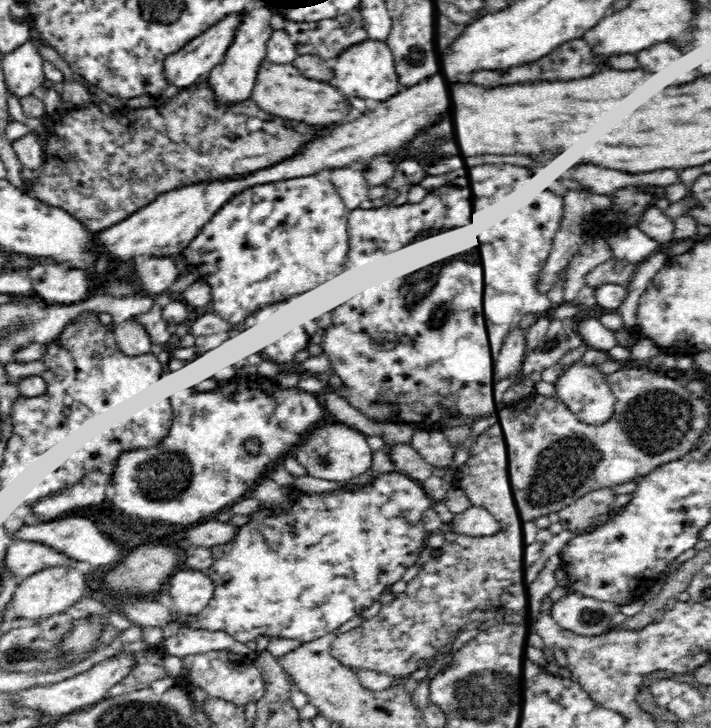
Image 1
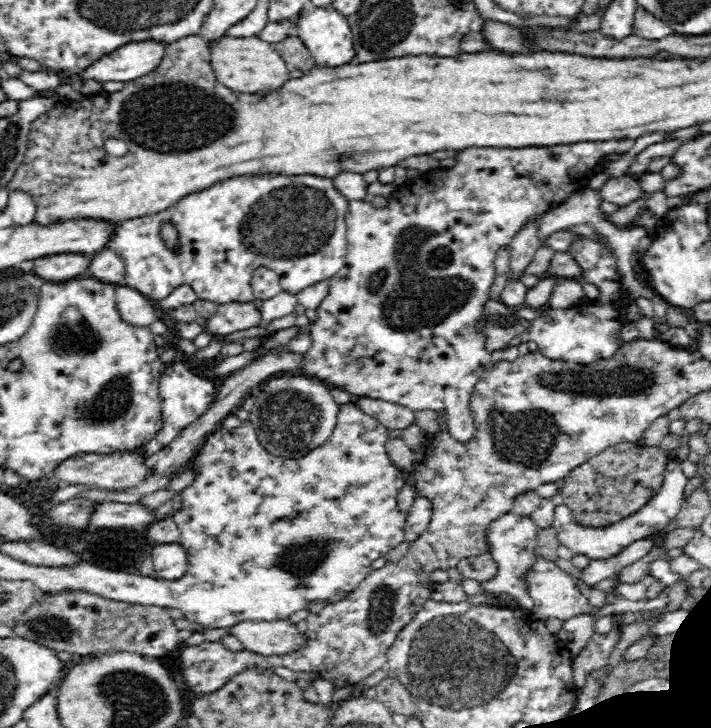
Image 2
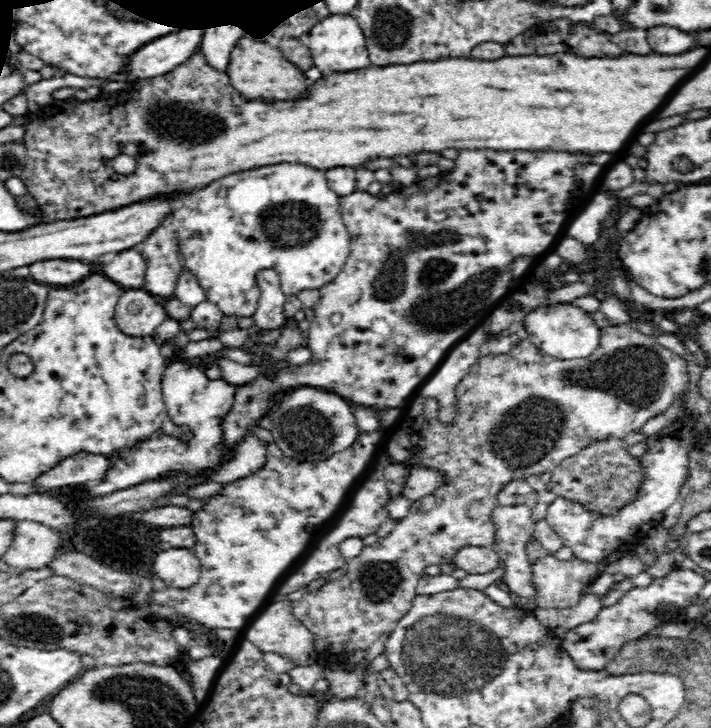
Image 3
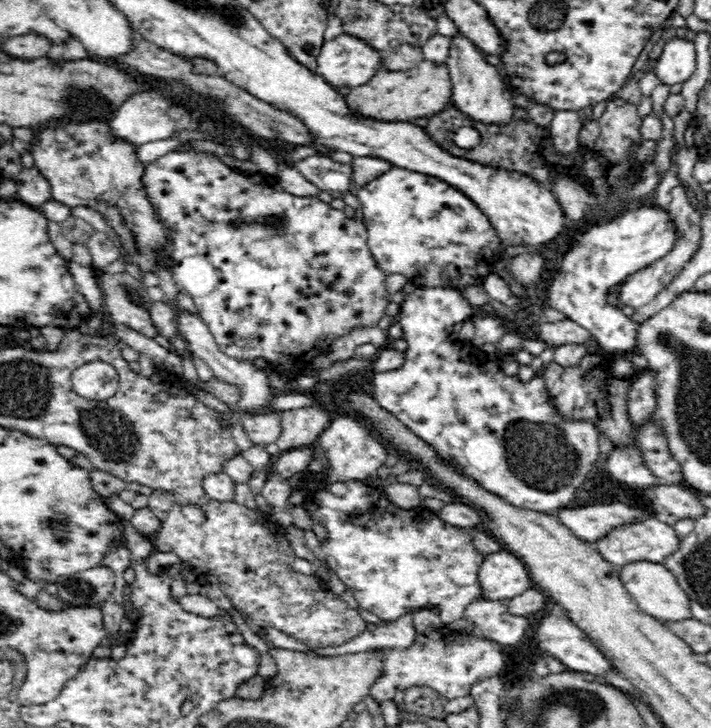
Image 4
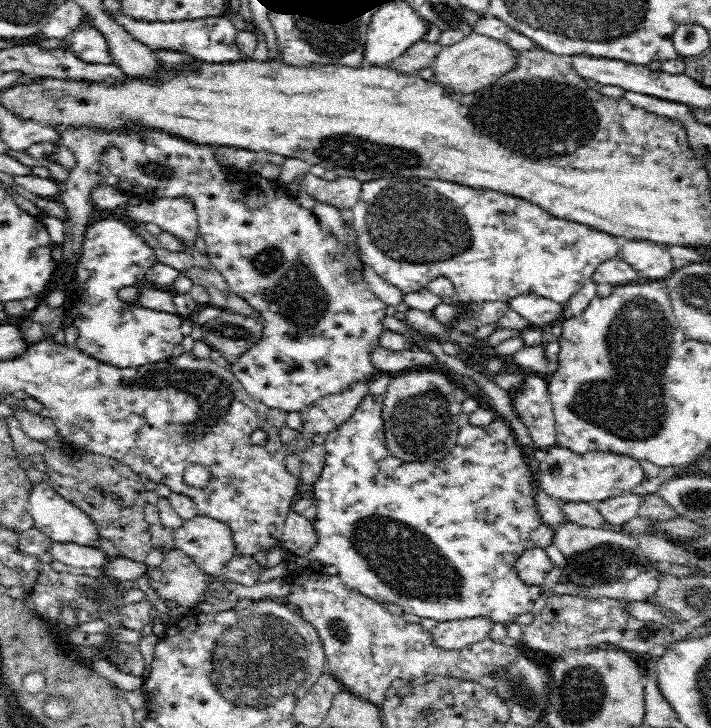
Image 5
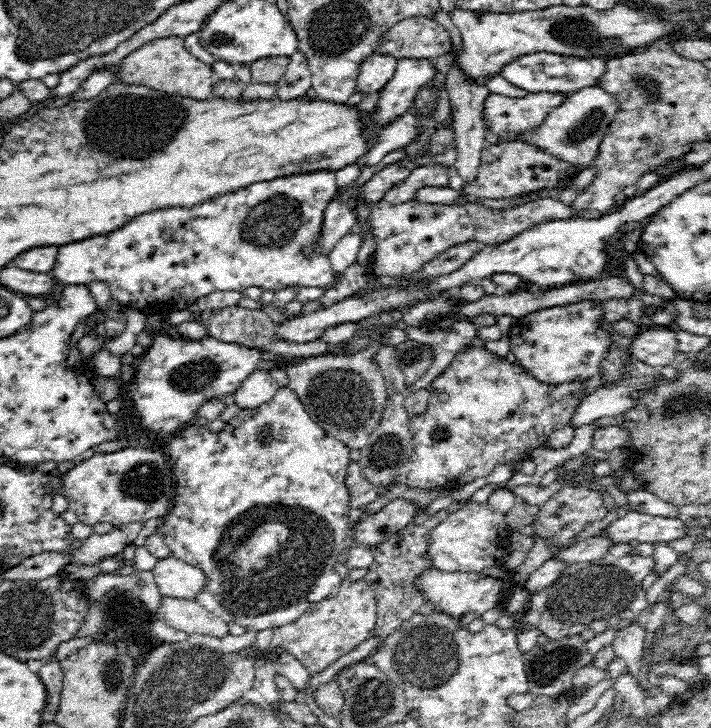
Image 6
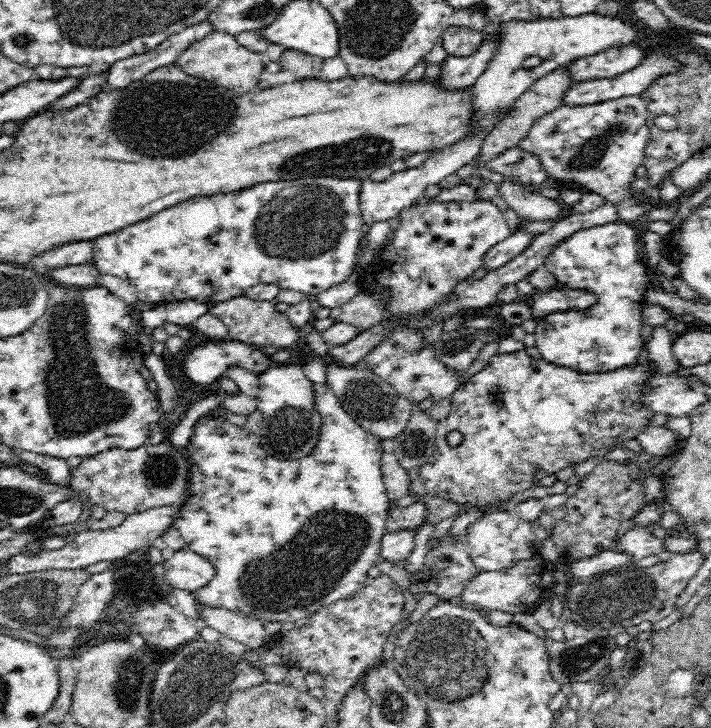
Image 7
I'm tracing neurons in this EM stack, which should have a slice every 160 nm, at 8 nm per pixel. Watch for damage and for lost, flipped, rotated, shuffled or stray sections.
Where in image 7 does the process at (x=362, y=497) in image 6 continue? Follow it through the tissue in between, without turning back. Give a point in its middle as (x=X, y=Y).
(x=396, y=480)

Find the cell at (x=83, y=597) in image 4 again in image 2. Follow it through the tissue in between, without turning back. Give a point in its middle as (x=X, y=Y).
(x=555, y=592)

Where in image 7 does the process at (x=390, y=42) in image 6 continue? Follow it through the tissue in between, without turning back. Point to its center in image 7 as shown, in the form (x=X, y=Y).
(x=461, y=42)

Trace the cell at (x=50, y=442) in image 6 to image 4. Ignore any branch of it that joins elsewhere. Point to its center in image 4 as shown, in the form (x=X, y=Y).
(x=596, y=391)

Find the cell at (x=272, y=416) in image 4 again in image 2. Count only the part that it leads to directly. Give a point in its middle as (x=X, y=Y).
(x=393, y=417)

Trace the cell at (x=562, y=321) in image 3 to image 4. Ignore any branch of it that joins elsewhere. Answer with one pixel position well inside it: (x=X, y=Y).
(x=96, y=381)

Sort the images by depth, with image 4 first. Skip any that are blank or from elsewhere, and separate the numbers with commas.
4, 1, 3, 2, 5, 7, 6

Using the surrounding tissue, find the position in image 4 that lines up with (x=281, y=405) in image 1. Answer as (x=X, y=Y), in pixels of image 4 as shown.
(x=423, y=385)

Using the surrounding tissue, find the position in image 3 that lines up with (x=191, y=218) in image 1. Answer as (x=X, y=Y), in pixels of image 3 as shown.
(x=178, y=204)

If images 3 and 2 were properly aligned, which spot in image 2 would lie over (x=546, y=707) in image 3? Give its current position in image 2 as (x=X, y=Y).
(x=552, y=711)

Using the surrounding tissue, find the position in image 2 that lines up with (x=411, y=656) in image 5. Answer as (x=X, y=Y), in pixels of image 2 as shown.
(x=299, y=656)

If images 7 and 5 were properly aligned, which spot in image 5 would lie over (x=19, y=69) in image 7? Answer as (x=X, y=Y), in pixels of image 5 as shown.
(x=691, y=69)

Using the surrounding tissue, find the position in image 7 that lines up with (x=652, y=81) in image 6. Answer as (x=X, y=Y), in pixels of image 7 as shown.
(x=688, y=88)

